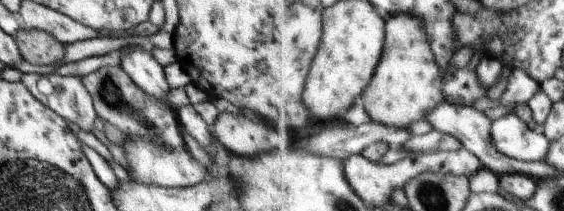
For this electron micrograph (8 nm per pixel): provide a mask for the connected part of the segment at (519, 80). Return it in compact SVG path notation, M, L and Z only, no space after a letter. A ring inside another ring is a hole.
M514 69L509 76L507 91L500 100L500 105L510 107L518 103L529 103L542 91L540 84L527 70Z

